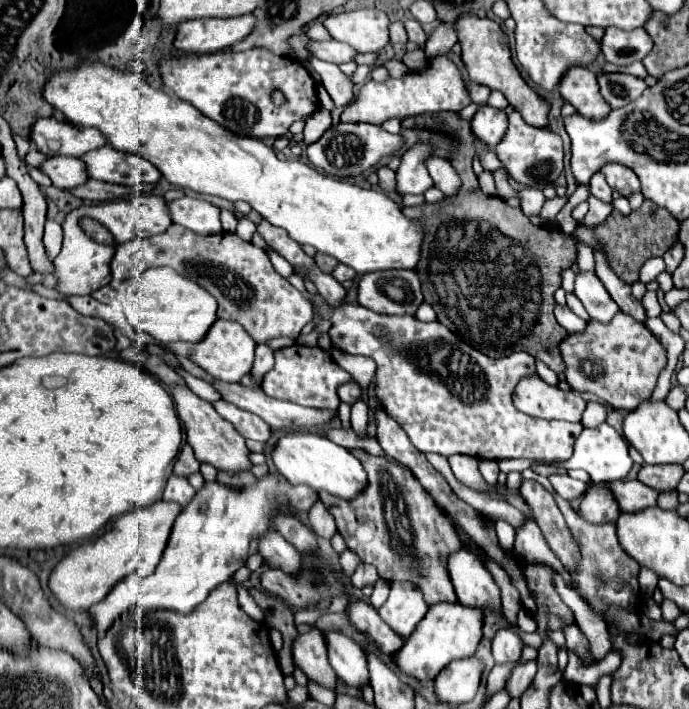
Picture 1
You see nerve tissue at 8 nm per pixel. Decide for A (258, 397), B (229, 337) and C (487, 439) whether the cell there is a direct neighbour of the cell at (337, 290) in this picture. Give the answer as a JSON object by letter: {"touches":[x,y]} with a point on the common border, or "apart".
{"A":"apart","B":"apart","C":{"touches":[328,304]}}

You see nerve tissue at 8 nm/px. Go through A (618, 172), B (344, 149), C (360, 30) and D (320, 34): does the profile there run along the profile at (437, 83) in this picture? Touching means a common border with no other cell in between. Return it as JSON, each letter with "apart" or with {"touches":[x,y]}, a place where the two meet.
{"A":"apart","B":{"touches":[361,122]},"C":"apart","D":"apart"}

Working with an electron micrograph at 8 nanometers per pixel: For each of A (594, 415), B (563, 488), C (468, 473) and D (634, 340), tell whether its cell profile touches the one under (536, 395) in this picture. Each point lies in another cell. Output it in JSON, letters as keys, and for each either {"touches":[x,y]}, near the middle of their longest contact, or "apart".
{"A":{"touches":[583,411]},"B":"apart","C":"apart","D":{"touches":[577,391]}}

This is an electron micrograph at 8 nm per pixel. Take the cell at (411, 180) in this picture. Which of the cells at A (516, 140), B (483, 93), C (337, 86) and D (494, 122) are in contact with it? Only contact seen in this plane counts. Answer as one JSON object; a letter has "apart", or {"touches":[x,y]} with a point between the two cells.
{"A":"apart","B":"apart","C":"apart","D":"apart"}

